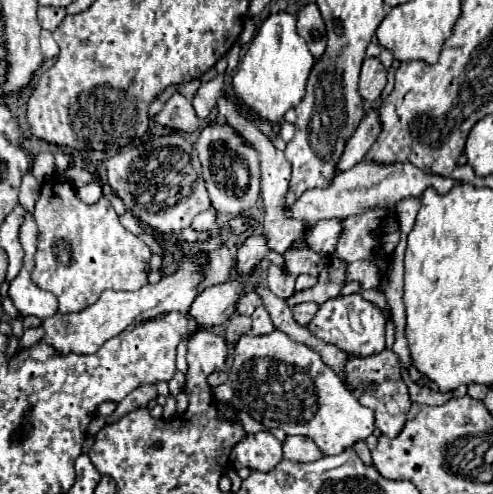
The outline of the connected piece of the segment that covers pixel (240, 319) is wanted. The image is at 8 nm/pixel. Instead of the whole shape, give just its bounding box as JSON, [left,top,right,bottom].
[226,315,252,345]

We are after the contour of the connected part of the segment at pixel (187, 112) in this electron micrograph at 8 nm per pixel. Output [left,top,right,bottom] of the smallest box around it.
[154,93,200,133]

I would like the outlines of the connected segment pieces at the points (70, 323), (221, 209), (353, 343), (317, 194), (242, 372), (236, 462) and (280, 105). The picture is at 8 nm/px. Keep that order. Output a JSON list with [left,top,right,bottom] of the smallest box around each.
[[42,255,202,355],[196,123,260,217],[308,293,386,357],[284,161,458,223],[228,331,374,455],[230,431,282,473],[232,13,314,125]]

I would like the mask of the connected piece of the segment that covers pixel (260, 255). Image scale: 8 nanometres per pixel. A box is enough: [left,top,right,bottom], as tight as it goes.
[234,235,280,275]

